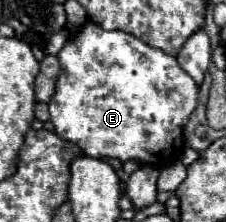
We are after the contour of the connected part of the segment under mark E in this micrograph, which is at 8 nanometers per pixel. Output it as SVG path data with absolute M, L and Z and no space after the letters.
M87 22L67 40L57 58L61 64L61 74L55 88L57 94L49 104L53 106L49 108L49 114L59 138L77 144L79 150L91 158L117 158L121 162L133 160L137 164L149 164L155 168L163 168L179 156L181 148L185 146L183 128L197 106L199 86L179 66L175 56L145 44L133 34L119 30L109 32L93 22Z

